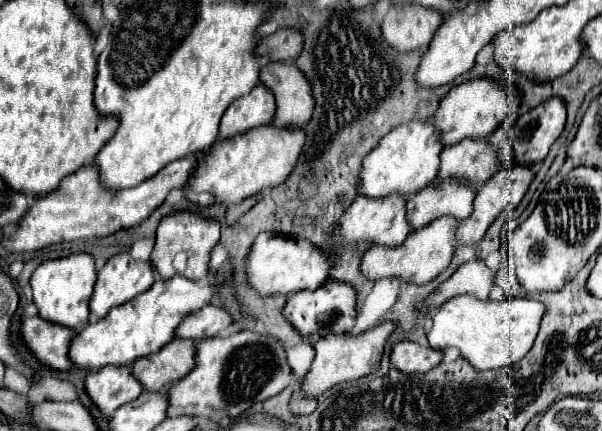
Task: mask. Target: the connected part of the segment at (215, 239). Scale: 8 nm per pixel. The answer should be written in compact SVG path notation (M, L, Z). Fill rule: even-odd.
M175 211L167 217L161 219L159 229L157 229L157 243L155 249L151 253L151 265L157 269L157 273L163 279L169 279L175 275L173 269L173 257L181 251L185 251L189 255L189 263L185 269L185 277L187 279L203 279L209 273L209 259L211 259L211 251L213 247L219 243L221 237L221 223L215 219L205 219L199 213L193 211Z

